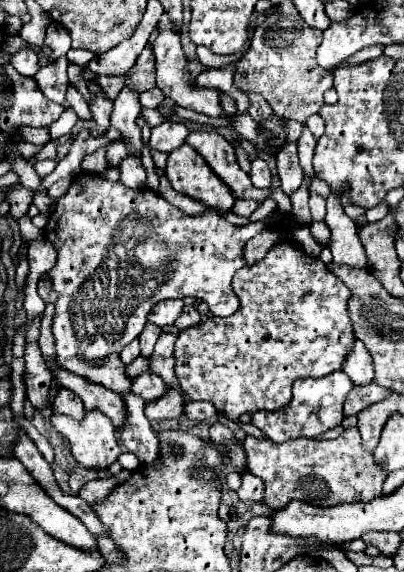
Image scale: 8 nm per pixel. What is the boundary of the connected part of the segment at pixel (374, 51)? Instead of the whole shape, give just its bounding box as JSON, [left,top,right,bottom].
[348,45,384,65]

